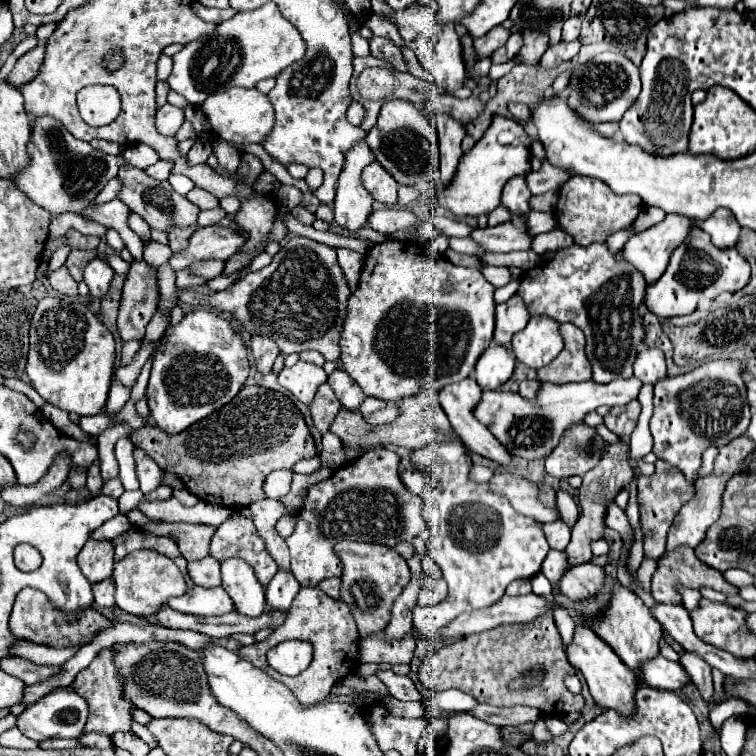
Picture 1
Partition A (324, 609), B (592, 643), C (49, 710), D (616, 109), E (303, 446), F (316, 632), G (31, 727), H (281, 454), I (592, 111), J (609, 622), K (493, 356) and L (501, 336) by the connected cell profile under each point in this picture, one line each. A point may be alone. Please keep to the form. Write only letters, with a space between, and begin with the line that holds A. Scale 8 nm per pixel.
A F
B
C G
D I
E H
J
K
L

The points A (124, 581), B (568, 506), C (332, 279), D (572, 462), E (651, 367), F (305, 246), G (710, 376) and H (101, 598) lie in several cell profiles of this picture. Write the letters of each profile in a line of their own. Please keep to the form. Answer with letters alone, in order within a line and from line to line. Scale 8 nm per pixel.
A
B
C F
D
E
G
H

